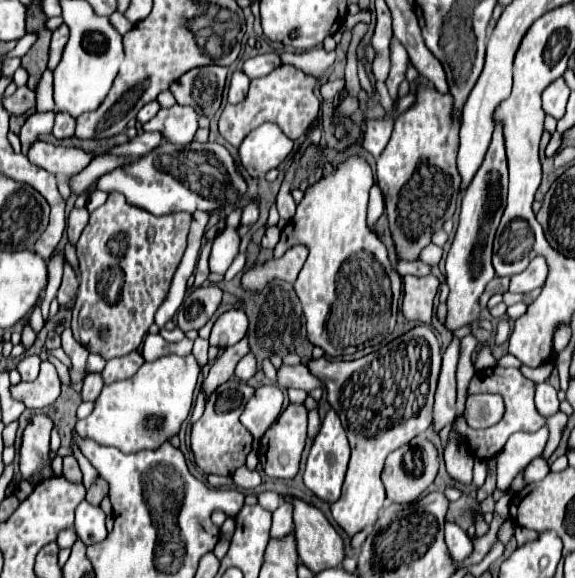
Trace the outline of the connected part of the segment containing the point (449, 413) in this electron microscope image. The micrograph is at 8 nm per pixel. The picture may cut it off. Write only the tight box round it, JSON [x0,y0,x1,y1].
[433,336,461,432]

